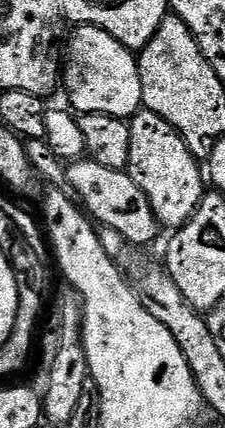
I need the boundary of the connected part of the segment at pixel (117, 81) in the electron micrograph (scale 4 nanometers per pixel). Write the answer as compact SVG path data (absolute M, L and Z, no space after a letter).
M84 24L73 31L64 48L64 92L66 88L69 107L78 114L108 114L129 121L142 108L142 87L135 53L102 28Z

